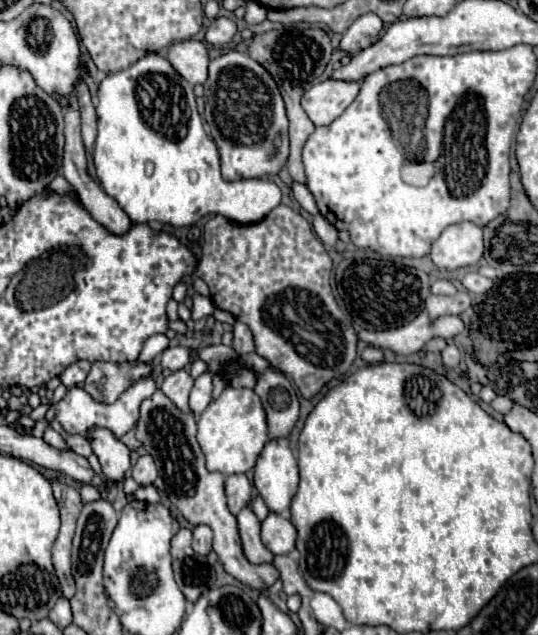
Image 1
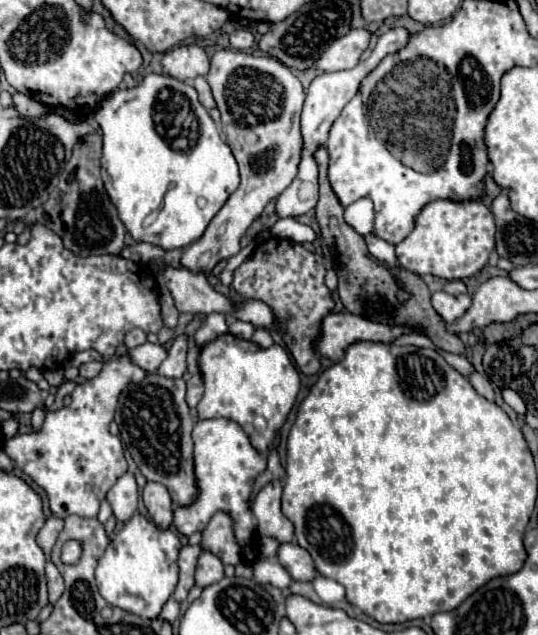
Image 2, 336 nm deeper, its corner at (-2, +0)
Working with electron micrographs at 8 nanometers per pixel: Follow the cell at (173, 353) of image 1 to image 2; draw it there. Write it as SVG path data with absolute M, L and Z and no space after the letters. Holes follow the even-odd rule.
M141 344L141 346L135 346L131 350L131 360L143 368L145 372L157 372L157 368L161 366L161 362L167 358L167 352L161 348L161 344Z

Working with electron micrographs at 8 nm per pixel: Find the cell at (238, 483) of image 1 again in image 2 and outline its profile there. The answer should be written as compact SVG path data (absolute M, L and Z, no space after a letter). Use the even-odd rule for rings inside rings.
M217 512L201 534L201 550L215 554L223 564L235 566L241 560L241 552L231 526L233 520L225 512Z

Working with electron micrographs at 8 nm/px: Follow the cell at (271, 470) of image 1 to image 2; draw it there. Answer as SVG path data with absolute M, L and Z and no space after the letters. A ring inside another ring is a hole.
M273 480L257 494L253 502L253 516L257 520L259 534L275 538L279 544L293 542L295 538L293 522L287 520L281 512L281 490L283 484L279 480Z

